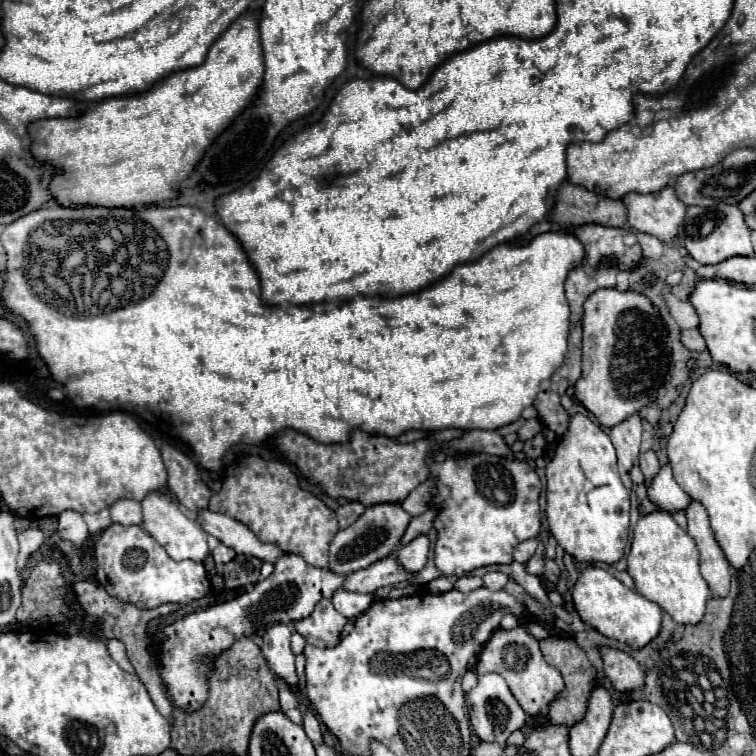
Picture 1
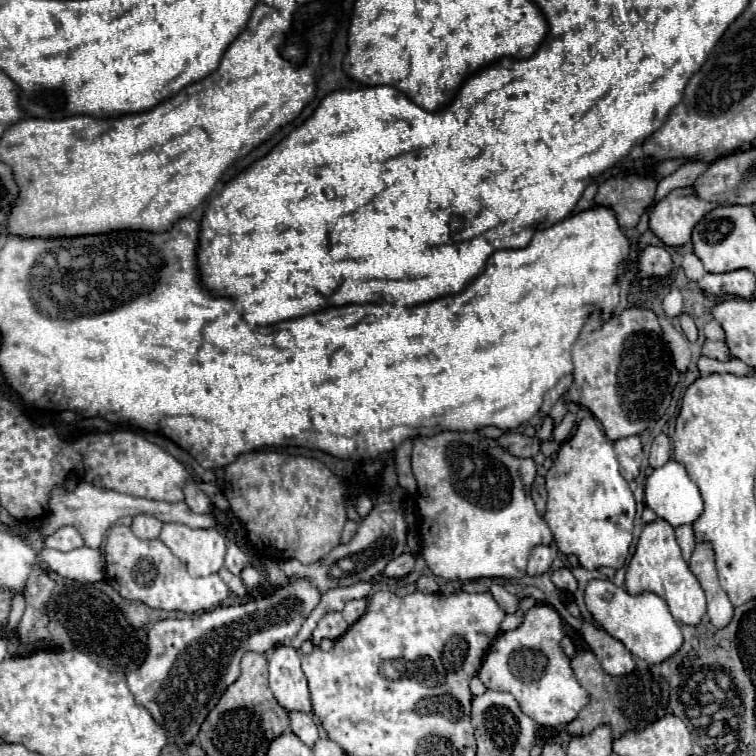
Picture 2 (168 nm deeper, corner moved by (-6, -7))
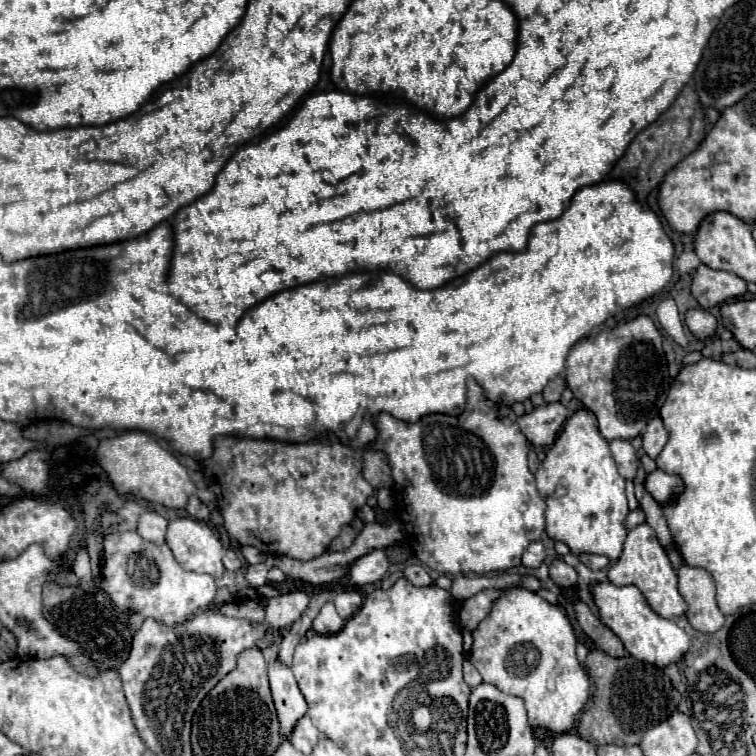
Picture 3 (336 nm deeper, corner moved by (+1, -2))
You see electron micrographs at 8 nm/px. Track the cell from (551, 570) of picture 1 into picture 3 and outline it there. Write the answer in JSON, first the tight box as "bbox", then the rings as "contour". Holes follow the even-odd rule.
{"bbox":[550,561,578,587],"contour":[[[554,561],[550,567],[550,579],[558,585],[558,587],[574,587],[576,585],[576,579],[578,579],[578,575],[576,575],[576,571],[570,567],[570,565],[566,565],[564,561]]]}

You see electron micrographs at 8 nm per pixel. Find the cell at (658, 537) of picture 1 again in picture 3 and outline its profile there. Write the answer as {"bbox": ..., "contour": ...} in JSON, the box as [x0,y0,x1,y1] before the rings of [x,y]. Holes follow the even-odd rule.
{"bbox":[608,523,688,619],"contour":[[[642,523],[636,529],[628,531],[628,537],[624,541],[624,551],[622,551],[620,559],[610,567],[608,579],[618,587],[636,585],[644,593],[648,605],[664,619],[676,619],[676,617],[684,615],[688,609],[684,597],[678,591],[678,575],[666,555],[666,549],[658,541],[654,529],[648,523]]]}

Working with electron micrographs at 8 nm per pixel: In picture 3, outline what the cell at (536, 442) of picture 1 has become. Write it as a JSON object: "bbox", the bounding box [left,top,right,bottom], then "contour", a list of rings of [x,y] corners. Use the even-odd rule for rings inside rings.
{"bbox":[566,315,670,439],"contour":[[[646,315],[578,341],[566,361],[566,387],[592,411],[604,439],[632,439],[660,413],[670,389],[662,335]]]}

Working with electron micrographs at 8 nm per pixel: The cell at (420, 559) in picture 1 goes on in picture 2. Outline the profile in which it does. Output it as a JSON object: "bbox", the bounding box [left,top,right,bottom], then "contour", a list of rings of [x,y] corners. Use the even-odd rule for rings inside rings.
{"bbox":[383,554,415,578],"contour":[[[401,554],[401,556],[393,558],[393,560],[385,566],[383,574],[385,574],[387,578],[403,578],[403,576],[407,576],[407,574],[413,570],[413,566],[415,566],[415,558],[413,558],[411,554]]]}

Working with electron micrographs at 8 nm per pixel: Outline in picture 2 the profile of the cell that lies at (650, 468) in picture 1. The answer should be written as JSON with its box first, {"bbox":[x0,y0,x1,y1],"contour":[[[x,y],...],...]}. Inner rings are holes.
{"bbox":[649,434,671,468],"contour":[[[657,434],[653,444],[651,444],[651,452],[649,452],[649,466],[651,468],[661,468],[665,462],[669,462],[671,458],[671,442],[667,434]]]}

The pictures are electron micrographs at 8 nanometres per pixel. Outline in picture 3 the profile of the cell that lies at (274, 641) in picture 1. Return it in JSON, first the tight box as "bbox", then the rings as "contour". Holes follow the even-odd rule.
{"bbox":[268,659,306,735],"contour":[[[280,659],[268,663],[268,681],[272,689],[272,699],[280,719],[280,731],[288,735],[294,723],[306,715],[306,699],[302,697],[294,673]]]}

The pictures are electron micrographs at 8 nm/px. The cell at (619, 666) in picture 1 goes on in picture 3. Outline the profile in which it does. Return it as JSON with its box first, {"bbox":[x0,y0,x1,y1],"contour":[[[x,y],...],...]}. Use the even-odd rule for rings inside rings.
{"bbox":[574,602,626,657],"contour":[[[577,602],[574,605],[574,611],[576,611],[578,627],[594,641],[594,645],[598,649],[602,649],[608,657],[624,657],[626,655],[622,641],[596,615],[592,615],[588,605],[584,605],[583,602]]]}

